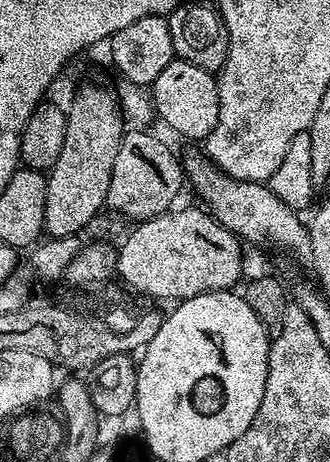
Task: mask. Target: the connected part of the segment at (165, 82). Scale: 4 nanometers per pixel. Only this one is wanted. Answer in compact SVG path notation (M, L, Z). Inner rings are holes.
M173 59L169 62L169 66L165 66L165 70L161 70L161 74L157 74L155 81L149 85L149 95L154 104L154 115L160 120L163 119L163 124L167 128L172 128L179 136L184 136L187 140L206 141L209 134L213 134L213 126L217 126L217 118L219 117L219 82L212 73L206 72L201 66L193 66L193 62L185 62L181 59Z

